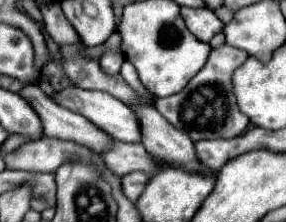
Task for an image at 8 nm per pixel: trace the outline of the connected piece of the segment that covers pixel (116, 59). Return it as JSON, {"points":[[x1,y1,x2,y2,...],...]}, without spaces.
{"points":[[107,51,103,57,101,57,101,69,107,73,107,75,117,75,119,69,121,69,121,63,123,63,123,55,121,53,115,53,115,51]]}

